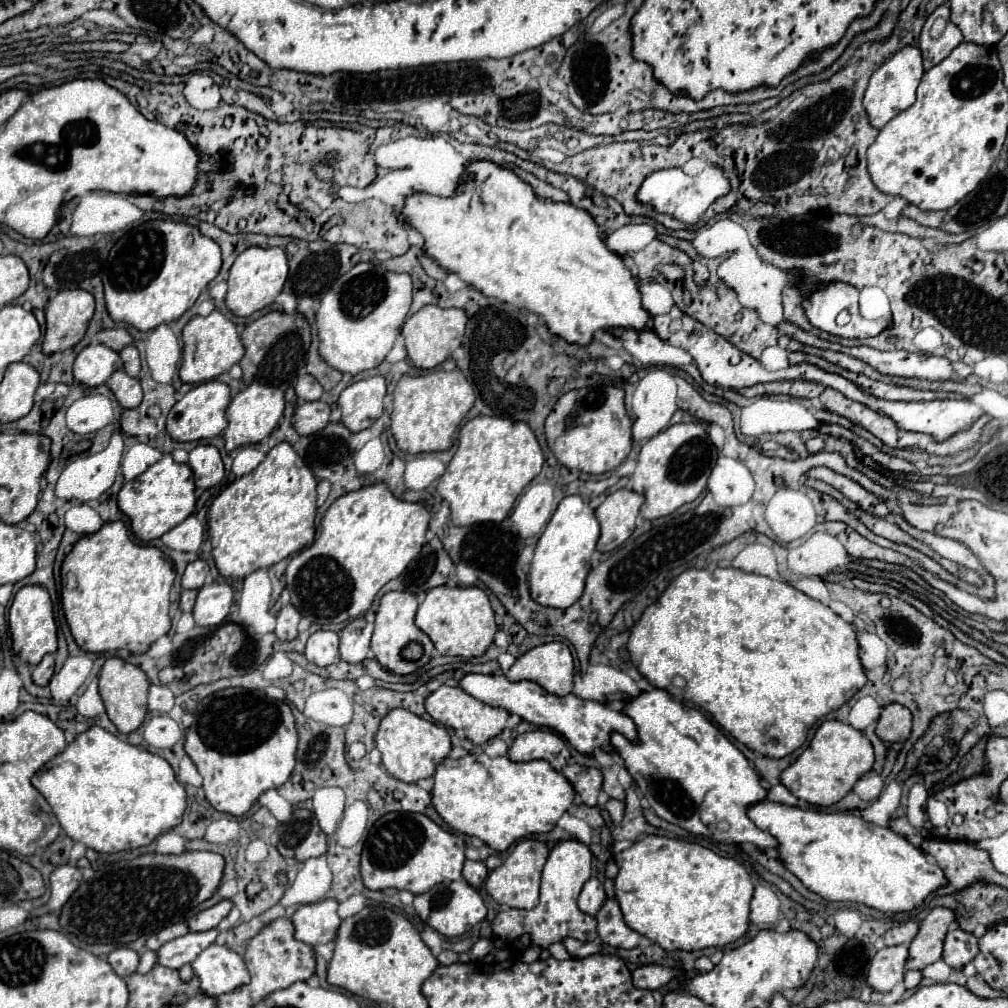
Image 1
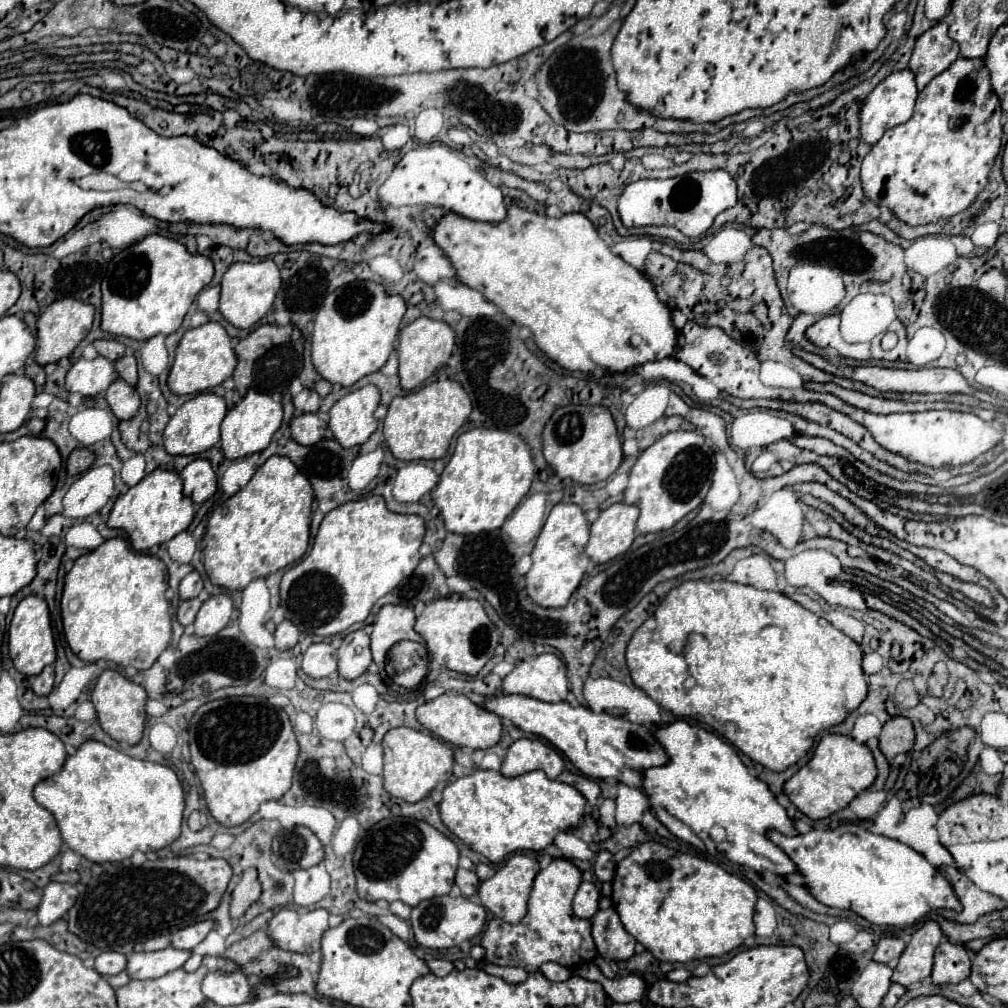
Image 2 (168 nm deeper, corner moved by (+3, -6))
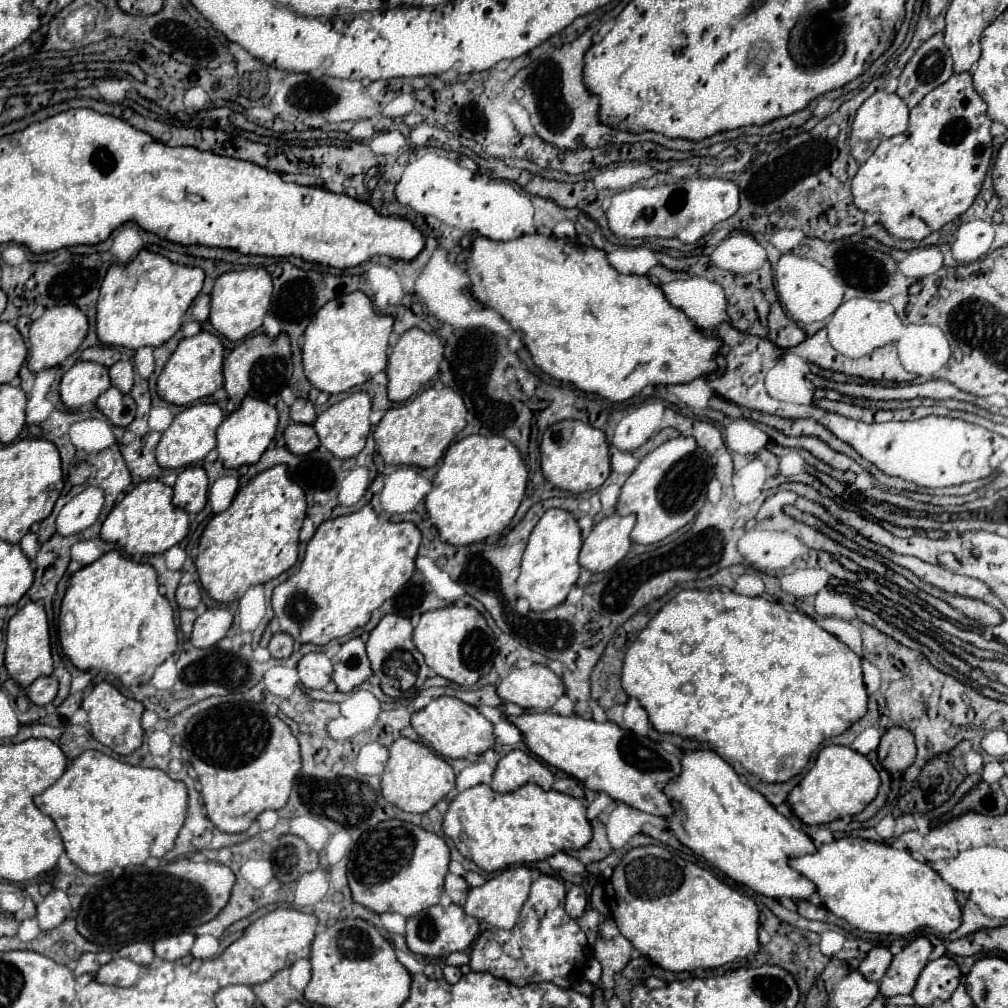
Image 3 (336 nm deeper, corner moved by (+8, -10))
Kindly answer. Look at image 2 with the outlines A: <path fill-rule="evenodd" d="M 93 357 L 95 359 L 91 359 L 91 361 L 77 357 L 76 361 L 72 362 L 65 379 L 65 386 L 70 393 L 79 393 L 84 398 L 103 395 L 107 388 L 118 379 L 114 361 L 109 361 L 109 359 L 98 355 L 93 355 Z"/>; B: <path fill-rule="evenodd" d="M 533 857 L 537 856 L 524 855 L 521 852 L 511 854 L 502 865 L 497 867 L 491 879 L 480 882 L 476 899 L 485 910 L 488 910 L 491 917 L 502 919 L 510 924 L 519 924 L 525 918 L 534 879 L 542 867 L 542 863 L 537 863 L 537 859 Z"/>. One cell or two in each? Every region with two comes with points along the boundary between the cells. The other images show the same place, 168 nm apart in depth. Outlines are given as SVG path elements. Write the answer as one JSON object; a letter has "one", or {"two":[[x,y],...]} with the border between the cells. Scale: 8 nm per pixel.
{"A":"one","B":"one"}

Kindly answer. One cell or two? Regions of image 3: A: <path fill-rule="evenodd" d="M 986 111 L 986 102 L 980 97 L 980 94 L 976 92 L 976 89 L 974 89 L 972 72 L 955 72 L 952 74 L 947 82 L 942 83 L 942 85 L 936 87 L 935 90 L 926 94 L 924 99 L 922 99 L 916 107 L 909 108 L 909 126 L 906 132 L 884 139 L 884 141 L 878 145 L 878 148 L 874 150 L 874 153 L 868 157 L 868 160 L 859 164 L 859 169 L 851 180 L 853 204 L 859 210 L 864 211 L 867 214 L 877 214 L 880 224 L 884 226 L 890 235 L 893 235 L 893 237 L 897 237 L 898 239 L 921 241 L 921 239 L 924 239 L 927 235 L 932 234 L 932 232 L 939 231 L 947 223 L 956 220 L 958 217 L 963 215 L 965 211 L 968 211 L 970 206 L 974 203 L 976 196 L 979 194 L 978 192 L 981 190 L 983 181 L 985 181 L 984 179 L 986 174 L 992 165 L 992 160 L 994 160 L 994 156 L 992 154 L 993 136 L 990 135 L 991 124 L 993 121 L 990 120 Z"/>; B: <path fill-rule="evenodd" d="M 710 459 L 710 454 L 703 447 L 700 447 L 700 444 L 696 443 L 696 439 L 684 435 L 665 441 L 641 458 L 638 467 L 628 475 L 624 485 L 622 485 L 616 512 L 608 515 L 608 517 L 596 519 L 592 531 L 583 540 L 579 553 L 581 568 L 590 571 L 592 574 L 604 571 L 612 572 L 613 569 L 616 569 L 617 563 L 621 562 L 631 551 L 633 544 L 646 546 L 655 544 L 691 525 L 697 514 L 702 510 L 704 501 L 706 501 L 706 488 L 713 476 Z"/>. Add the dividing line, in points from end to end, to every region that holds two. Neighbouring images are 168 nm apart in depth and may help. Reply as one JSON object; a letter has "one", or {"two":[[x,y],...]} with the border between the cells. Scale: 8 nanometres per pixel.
{"A":"one","B":{"two":[[616,512],[634,515],[635,521],[629,534],[633,543]]}}

